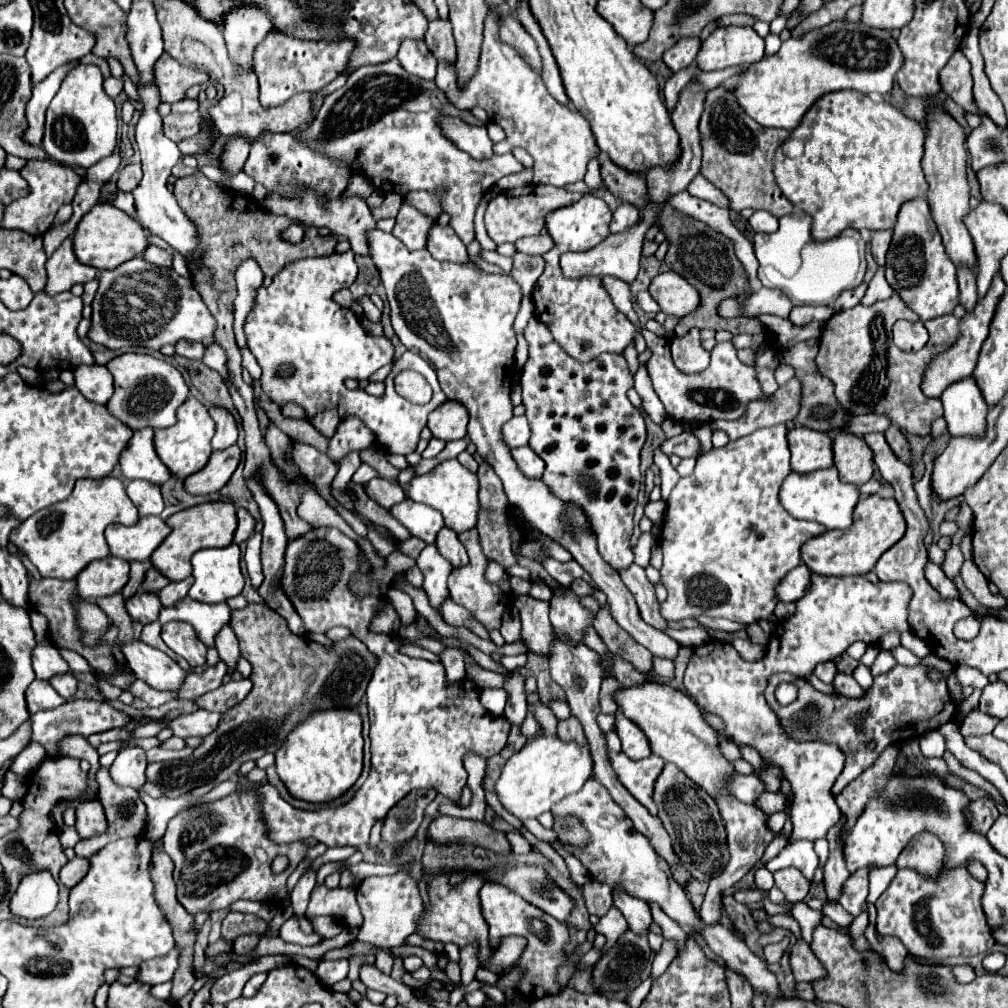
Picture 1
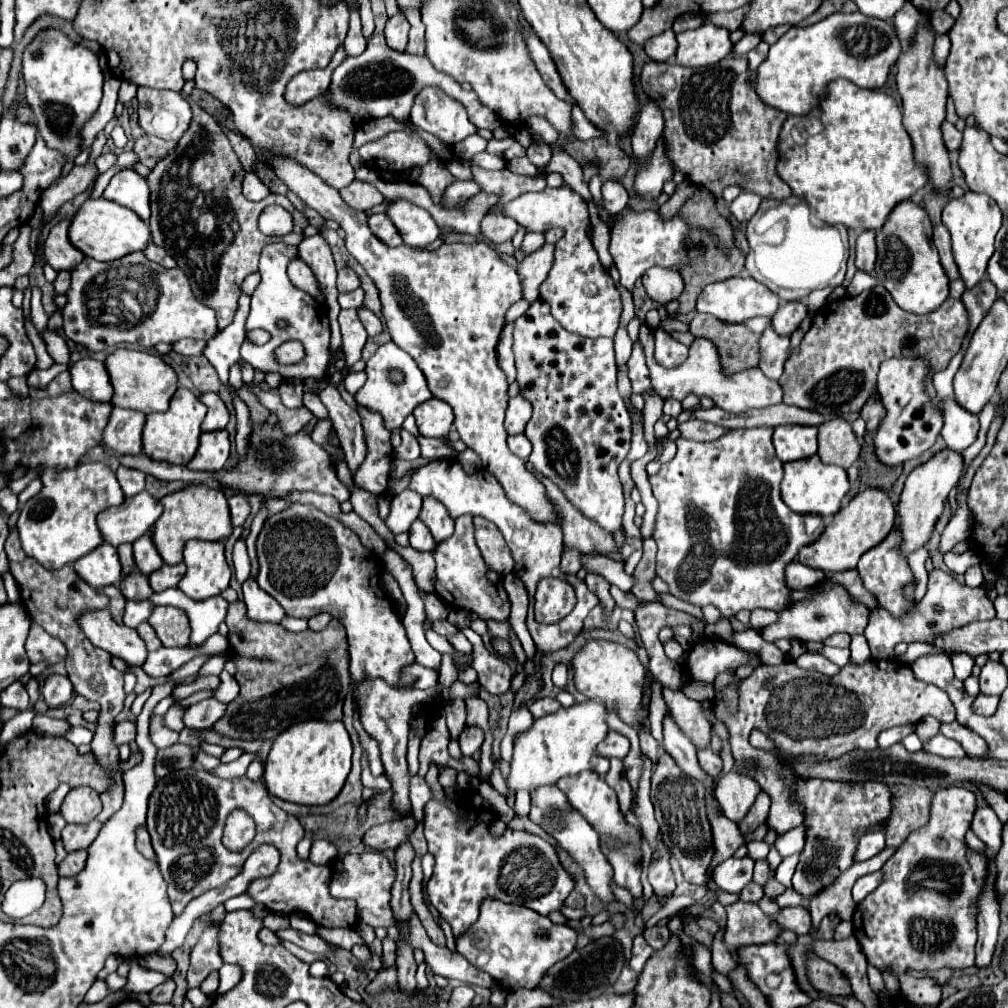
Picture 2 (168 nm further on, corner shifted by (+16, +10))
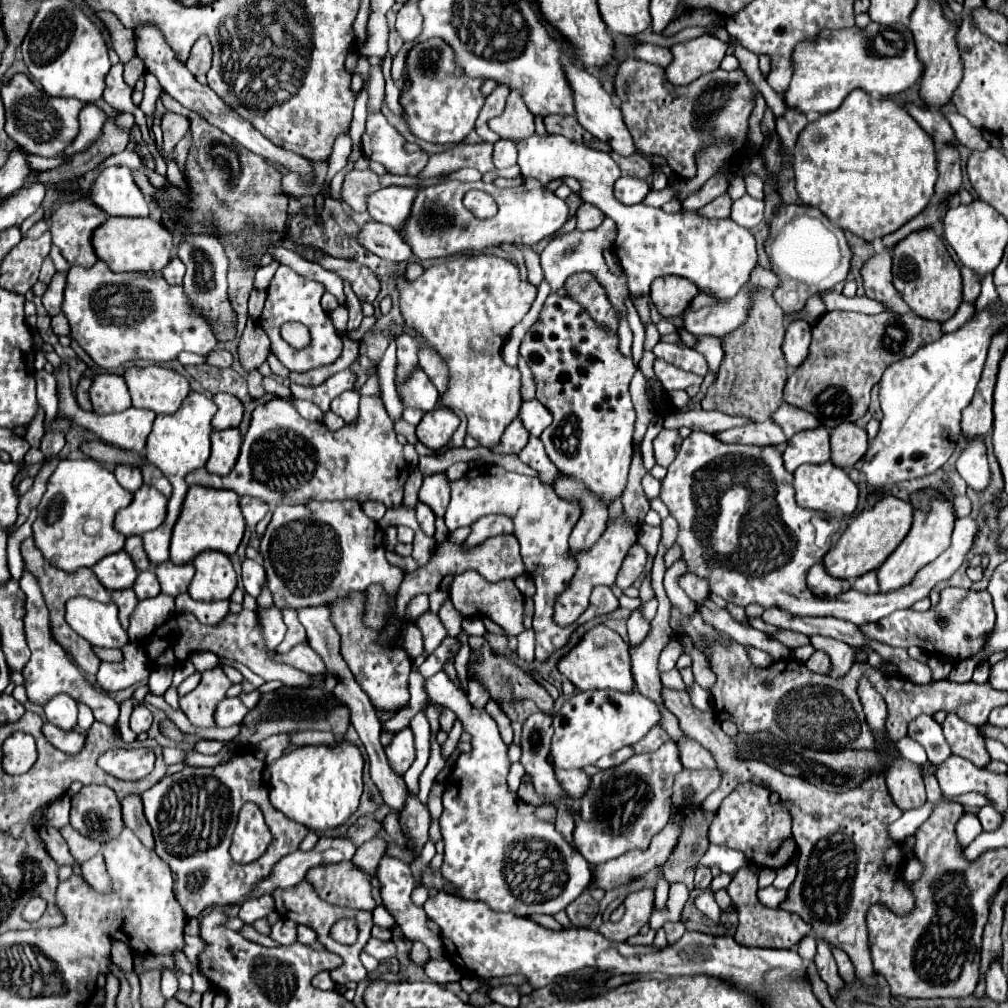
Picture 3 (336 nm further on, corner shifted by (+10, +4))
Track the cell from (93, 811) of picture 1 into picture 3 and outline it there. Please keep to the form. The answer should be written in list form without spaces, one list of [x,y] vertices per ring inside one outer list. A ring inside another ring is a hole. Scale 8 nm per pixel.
[[[84,785],[72,797],[70,825],[100,843],[114,839],[124,827],[116,793],[106,785]]]

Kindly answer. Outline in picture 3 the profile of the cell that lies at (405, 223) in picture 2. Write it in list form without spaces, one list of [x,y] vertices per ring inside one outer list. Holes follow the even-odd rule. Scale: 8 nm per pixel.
[[[392,185],[380,189],[368,197],[368,213],[374,221],[386,223],[394,227],[398,233],[402,233],[404,223],[410,217],[410,205],[414,203],[418,191],[422,189],[424,189],[422,185],[414,185],[414,187]]]

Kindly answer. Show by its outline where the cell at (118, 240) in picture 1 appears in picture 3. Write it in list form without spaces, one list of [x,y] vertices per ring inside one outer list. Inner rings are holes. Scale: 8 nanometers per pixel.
[[[108,217],[92,235],[92,247],[100,261],[112,271],[160,271],[174,247],[172,235],[166,227],[150,217]]]

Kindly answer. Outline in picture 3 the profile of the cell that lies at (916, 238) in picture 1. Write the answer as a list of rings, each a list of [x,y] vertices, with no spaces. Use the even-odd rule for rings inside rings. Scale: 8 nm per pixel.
[[[932,227],[920,229],[898,241],[892,249],[892,283],[906,305],[920,317],[948,321],[962,303],[962,277],[944,241]]]

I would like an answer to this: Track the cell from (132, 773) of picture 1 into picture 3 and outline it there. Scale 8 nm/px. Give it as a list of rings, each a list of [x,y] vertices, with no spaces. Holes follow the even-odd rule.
[[[144,705],[136,707],[136,709],[132,711],[132,717],[130,717],[130,729],[132,729],[136,735],[140,735],[140,733],[148,731],[150,725],[152,725],[152,713],[150,713]]]

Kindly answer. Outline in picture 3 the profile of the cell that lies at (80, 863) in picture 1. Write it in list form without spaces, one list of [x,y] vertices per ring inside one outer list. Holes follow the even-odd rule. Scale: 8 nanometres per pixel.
[[[98,853],[96,857],[92,857],[90,861],[80,865],[82,869],[82,877],[100,893],[108,893],[110,891],[110,879],[106,875],[106,865],[104,865],[104,857]]]

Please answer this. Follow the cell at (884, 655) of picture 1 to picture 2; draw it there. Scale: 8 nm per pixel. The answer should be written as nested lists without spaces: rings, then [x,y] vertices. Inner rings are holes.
[[[934,569],[928,579],[928,593],[922,601],[918,601],[918,605],[914,605],[914,609],[910,609],[908,613],[904,613],[900,617],[892,617],[890,611],[886,611],[884,607],[878,605],[878,609],[870,611],[870,623],[864,631],[864,635],[868,639],[872,659],[880,661],[880,659],[892,659],[894,647],[900,641],[904,641],[904,643],[912,643],[912,641],[932,643],[938,635],[944,635],[952,629],[964,627],[974,621],[988,621],[994,617],[996,617],[996,611],[994,611],[992,601],[986,597],[984,587],[962,585],[950,573]]]

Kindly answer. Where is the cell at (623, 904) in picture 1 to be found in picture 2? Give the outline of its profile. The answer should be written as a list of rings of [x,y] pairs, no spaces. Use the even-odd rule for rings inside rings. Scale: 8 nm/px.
[[[544,785],[538,787],[530,793],[532,797],[532,807],[530,807],[530,819],[534,823],[538,823],[540,827],[544,827],[544,831],[548,835],[552,835],[554,839],[558,839],[560,847],[564,851],[568,851],[574,861],[582,867],[588,885],[592,887],[592,891],[606,903],[614,901],[614,895],[610,891],[610,881],[612,881],[612,867],[608,865],[608,859],[604,857],[604,853],[600,851],[598,845],[598,833],[592,829],[592,825],[588,825],[588,821],[570,805],[570,801],[566,799],[566,795],[556,787],[556,785]]]

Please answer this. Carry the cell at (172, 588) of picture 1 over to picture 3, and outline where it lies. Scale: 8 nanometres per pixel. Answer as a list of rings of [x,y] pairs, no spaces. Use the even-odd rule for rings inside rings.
[[[166,561],[166,563],[156,565],[156,575],[160,581],[162,593],[176,597],[176,595],[188,591],[188,585],[194,577],[194,565],[192,563],[174,565],[172,561]]]

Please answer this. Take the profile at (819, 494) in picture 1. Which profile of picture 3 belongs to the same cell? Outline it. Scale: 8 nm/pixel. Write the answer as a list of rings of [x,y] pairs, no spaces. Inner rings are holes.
[[[830,461],[820,465],[800,465],[794,471],[794,493],[796,493],[796,503],[800,507],[822,511],[828,515],[834,513],[850,515],[858,503],[858,487],[852,483],[852,479],[844,469],[832,465]]]

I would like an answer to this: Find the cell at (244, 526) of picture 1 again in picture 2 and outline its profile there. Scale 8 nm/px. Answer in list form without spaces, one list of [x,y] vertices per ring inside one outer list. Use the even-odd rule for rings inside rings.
[[[232,495],[228,499],[230,503],[230,513],[232,513],[232,525],[244,525],[244,521],[250,515],[250,503],[246,501],[244,495]]]

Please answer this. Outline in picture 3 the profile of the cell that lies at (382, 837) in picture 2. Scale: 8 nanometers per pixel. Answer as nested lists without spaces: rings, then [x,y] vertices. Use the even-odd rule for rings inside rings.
[[[372,837],[370,841],[362,843],[358,849],[356,849],[356,855],[354,855],[354,863],[358,867],[362,867],[366,873],[372,873],[374,867],[380,863],[382,855],[386,855],[388,851],[388,843],[382,839],[382,837]]]

